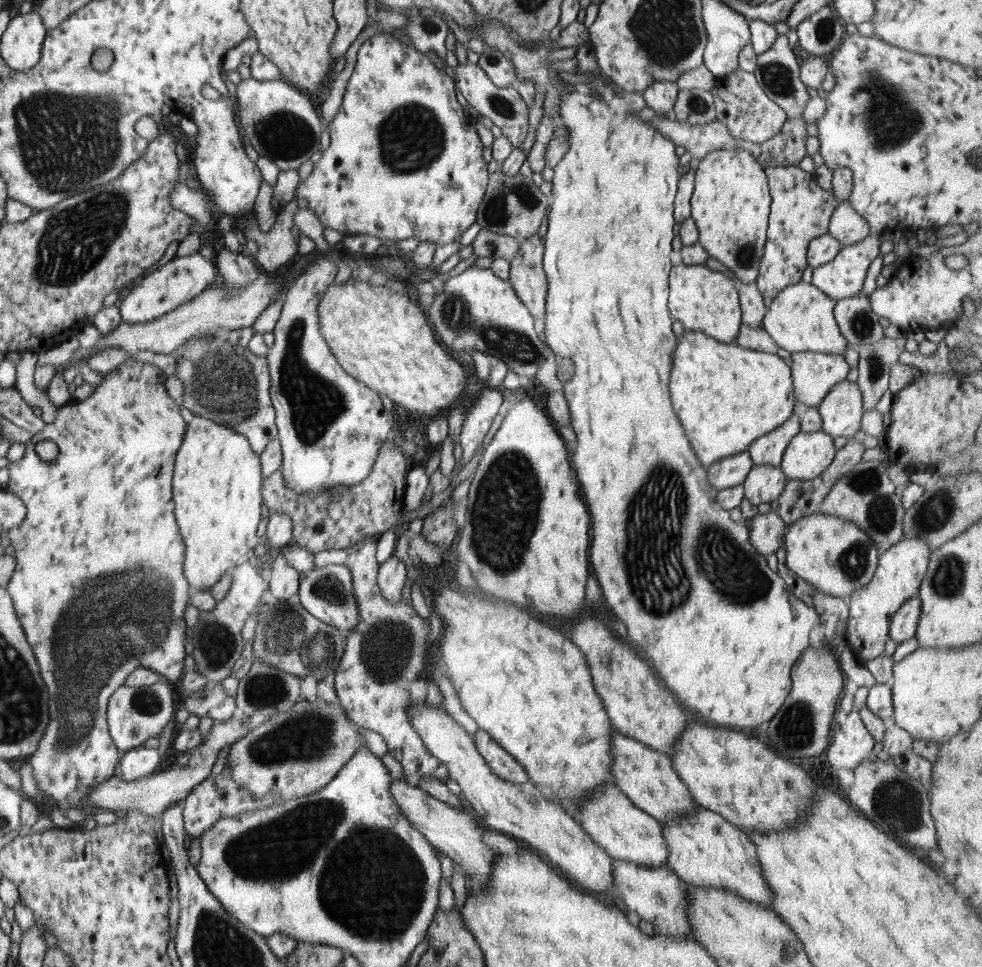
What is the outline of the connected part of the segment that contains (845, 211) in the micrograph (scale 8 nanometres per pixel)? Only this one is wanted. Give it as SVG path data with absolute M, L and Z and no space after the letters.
M848 200L840 202L833 210L828 234L842 246L854 245L872 235L866 219L854 210Z

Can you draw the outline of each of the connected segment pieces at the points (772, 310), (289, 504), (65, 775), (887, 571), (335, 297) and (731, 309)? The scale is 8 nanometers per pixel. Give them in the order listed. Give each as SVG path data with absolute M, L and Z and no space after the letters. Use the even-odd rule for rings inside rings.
M800 281L784 288L772 300L761 326L774 342L788 352L818 351L845 354L848 345L836 322L833 308L837 302L811 283Z
M392 432L379 448L371 473L360 484L336 485L323 493L296 493L286 486L283 472L278 469L263 479L261 493L264 504L272 513L290 516L293 540L313 553L340 550L361 540L380 536L391 529L405 508L407 458L398 450Z
M129 358L122 362L115 370L103 375L103 379L94 392L83 401L70 401L57 410L55 421L45 424L44 428L25 443L24 456L8 464L9 483L6 488L12 491L22 503L28 508L28 514L22 525L8 529L8 536L14 546L14 558L16 566L6 589L11 595L16 606L17 617L21 619L21 625L26 626L25 634L30 634L30 646L34 646L33 653L36 655L40 666L41 677L45 679L49 691L49 726L45 736L41 738L37 752L30 756L34 780L42 797L34 797L34 802L43 802L47 805L50 796L60 804L64 810L80 808L80 804L89 802L89 793L95 786L102 786L102 782L110 780L115 776L116 766L120 760L120 752L110 735L108 722L109 698L114 691L120 688L128 680L133 670L149 668L161 674L164 681L179 681L183 677L184 658L186 651L184 644L188 641L186 634L186 621L184 611L189 603L191 594L189 582L183 573L185 561L185 542L180 534L176 518L174 518L174 502L172 502L172 472L174 472L174 458L181 447L185 428L187 425L187 414L182 410L179 402L172 400L163 383L163 371L154 364L143 364ZM42 441L52 441L58 446L58 456L55 460L47 462L36 454L35 446Z
M903 537L879 555L872 580L848 598L849 619L847 644L852 652L867 662L878 658L890 640L889 624L893 614L909 599L919 594L931 557L931 548L921 538Z
M350 278L343 284L333 283L324 292L318 305L318 316L321 333L338 364L380 396L388 396L394 403L416 412L416 416L436 416L461 403L458 400L462 400L466 390L464 368L453 358L453 353L436 340L432 325L426 322L426 311L419 303L386 286L372 286L369 281Z
M678 264L670 271L668 308L674 320L680 320L685 330L700 331L723 343L737 340L742 325L742 309L739 303L739 285L721 272L714 272L705 265Z

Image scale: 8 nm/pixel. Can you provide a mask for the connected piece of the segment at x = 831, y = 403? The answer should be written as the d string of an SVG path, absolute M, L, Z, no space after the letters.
M844 379L835 384L818 406L823 418L822 430L832 438L852 438L861 428L863 398L857 382Z

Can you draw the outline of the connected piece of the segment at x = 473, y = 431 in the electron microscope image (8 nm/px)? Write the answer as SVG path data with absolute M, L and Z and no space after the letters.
M487 387L480 398L476 400L474 408L467 412L462 425L459 442L463 450L464 462L469 462L484 442L484 436L494 417L503 411L511 396L501 388Z

